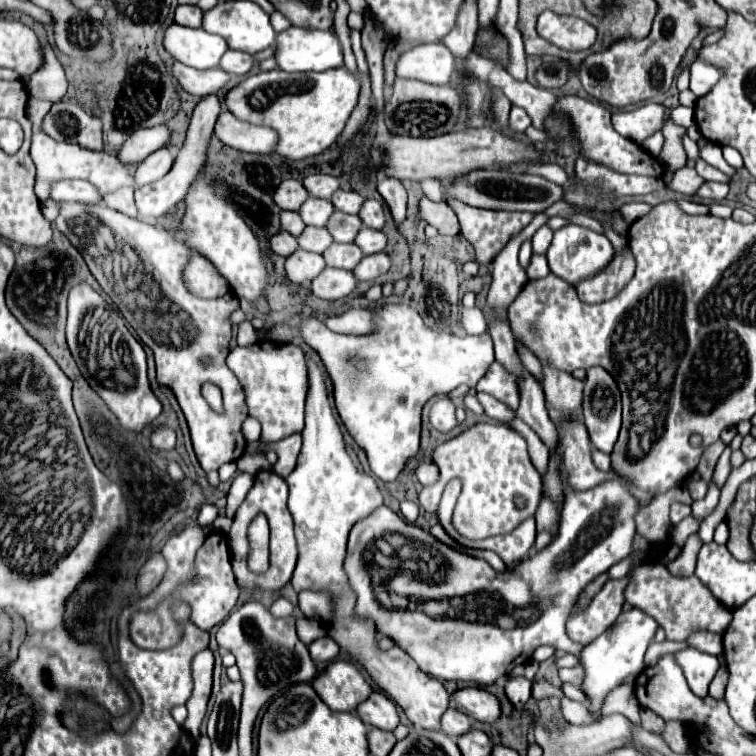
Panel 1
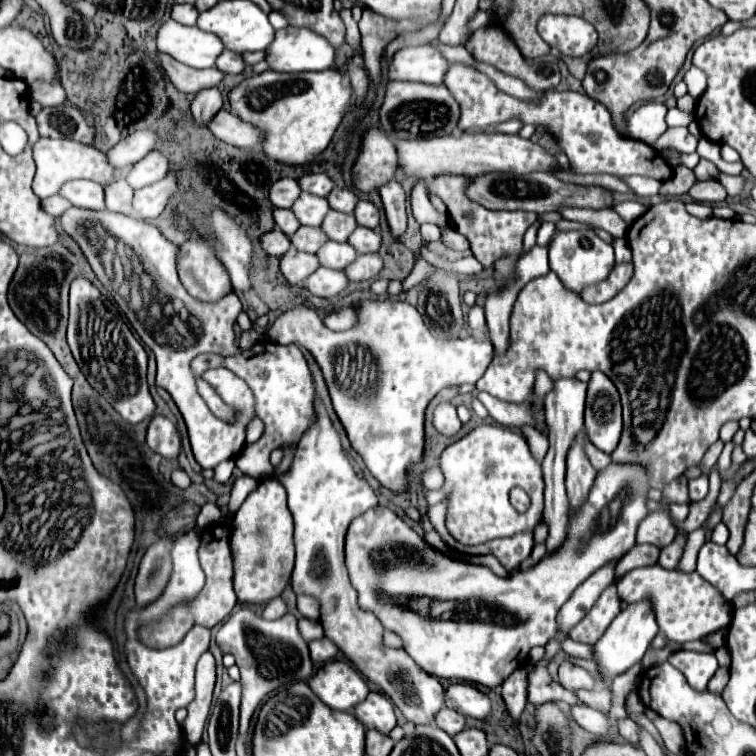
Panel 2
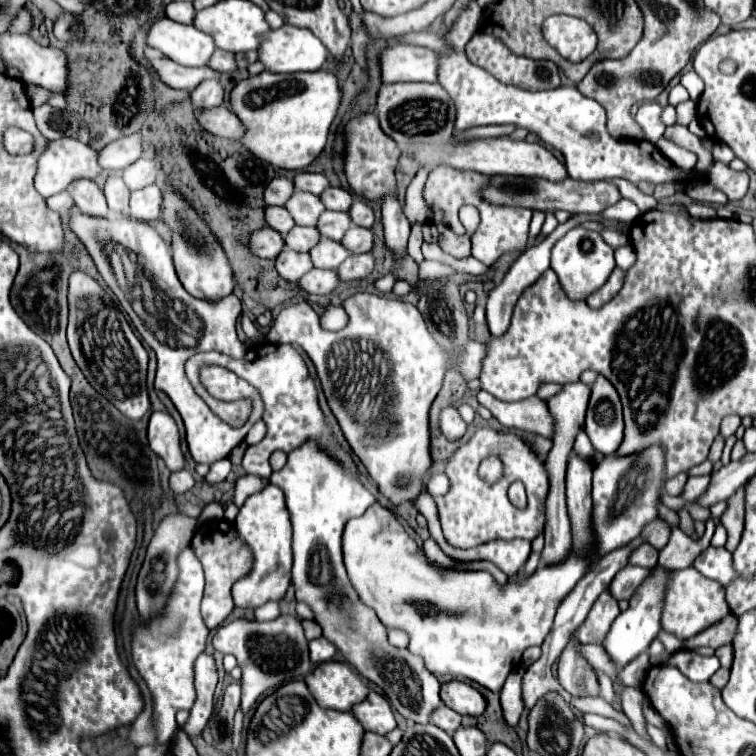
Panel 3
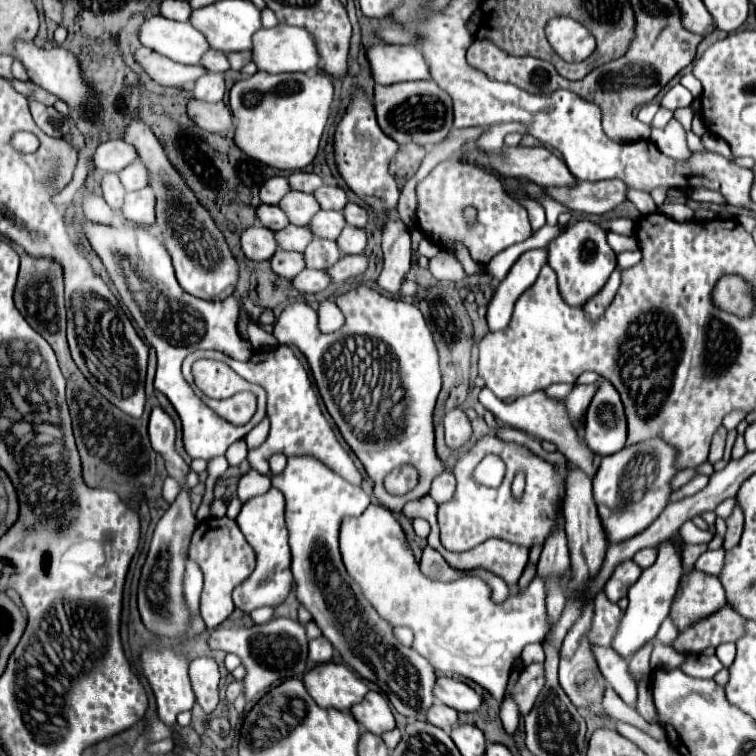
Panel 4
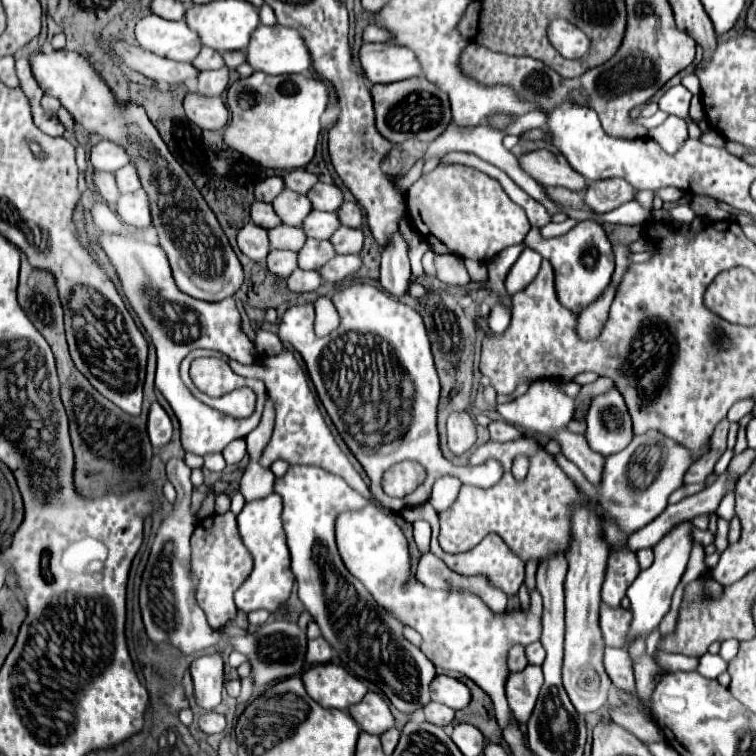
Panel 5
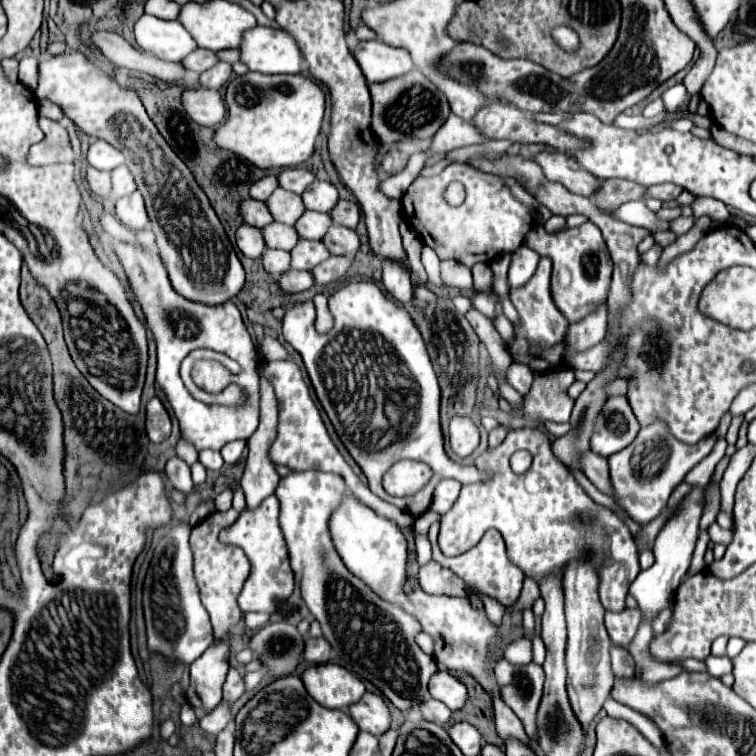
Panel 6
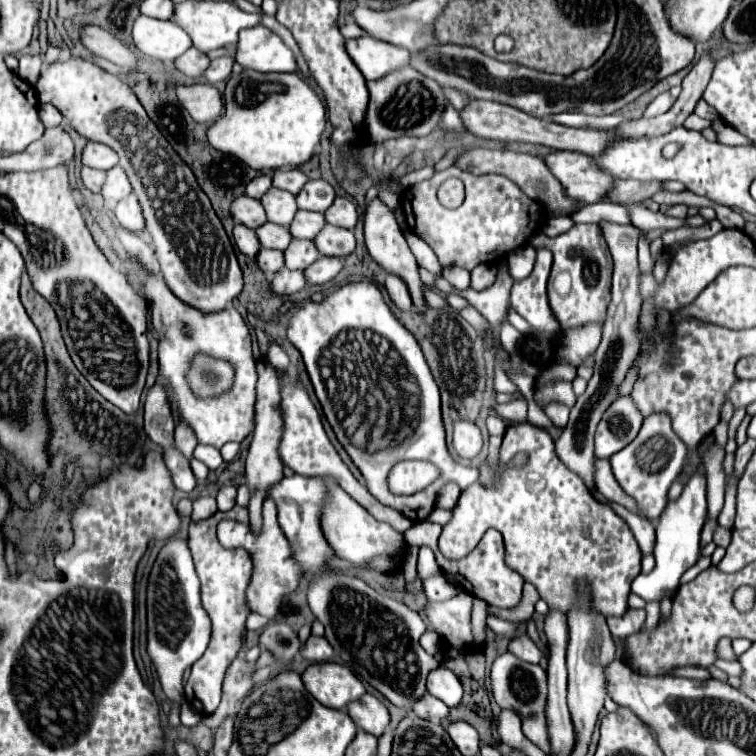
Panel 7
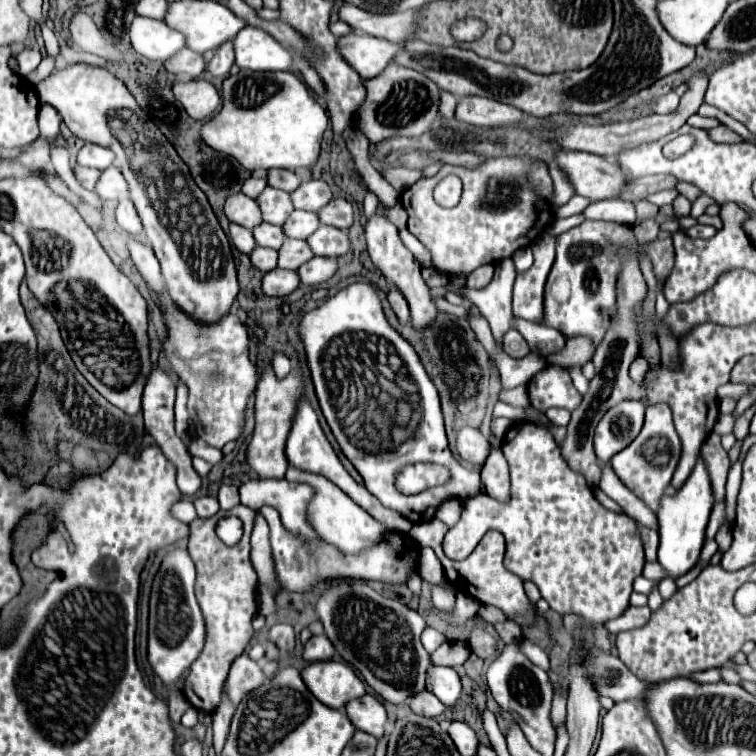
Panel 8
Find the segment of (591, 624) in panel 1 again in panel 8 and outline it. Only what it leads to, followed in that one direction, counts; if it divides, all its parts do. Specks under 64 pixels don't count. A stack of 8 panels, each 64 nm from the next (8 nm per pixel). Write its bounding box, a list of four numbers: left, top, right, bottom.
[604,606,650,634]

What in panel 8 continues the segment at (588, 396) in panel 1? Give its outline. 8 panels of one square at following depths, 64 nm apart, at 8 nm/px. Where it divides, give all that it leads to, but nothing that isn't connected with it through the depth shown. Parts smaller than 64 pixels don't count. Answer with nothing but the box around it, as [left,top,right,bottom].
[594,400,644,464]

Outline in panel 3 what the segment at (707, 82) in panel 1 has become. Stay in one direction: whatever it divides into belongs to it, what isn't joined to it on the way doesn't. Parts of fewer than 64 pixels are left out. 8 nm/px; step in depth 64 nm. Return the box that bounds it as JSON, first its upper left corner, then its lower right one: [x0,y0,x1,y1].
[680,70,704,100]

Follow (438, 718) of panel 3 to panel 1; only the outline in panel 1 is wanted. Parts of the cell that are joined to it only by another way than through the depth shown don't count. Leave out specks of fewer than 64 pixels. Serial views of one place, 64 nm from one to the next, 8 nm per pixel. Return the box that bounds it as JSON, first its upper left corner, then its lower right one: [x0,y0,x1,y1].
[440,708,470,738]

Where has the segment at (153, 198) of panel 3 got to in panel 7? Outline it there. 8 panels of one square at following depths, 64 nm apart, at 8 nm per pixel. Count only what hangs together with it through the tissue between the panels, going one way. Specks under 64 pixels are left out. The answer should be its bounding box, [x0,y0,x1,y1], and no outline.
[116,194,144,232]

